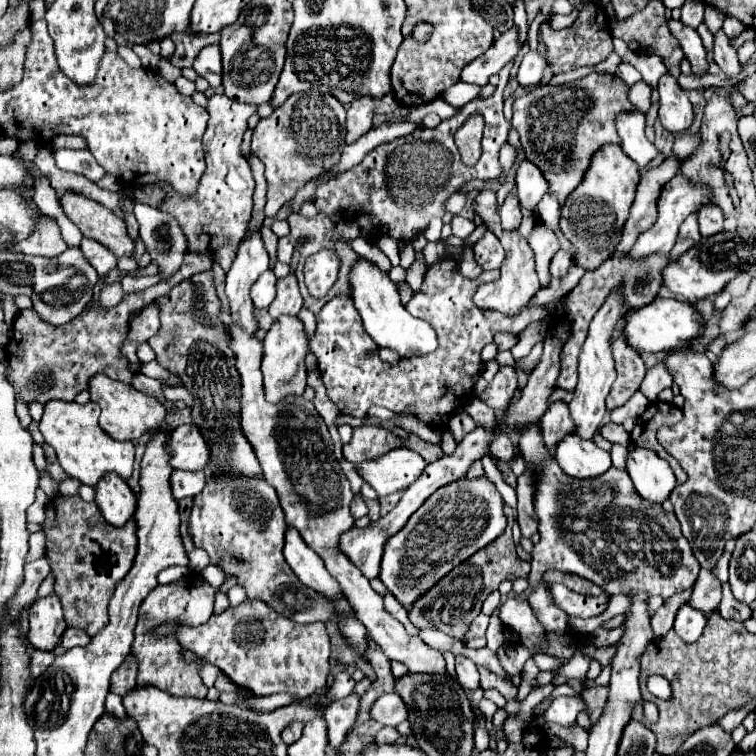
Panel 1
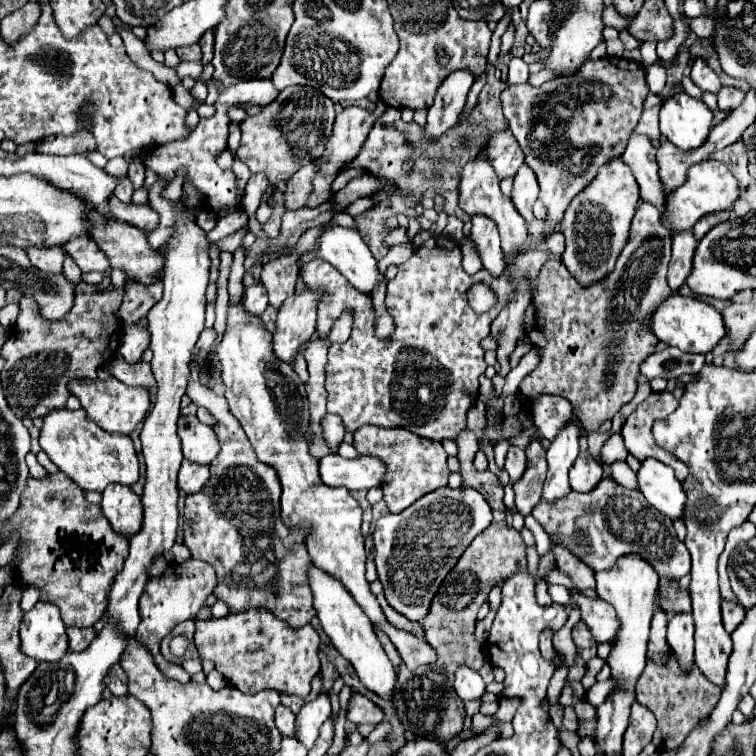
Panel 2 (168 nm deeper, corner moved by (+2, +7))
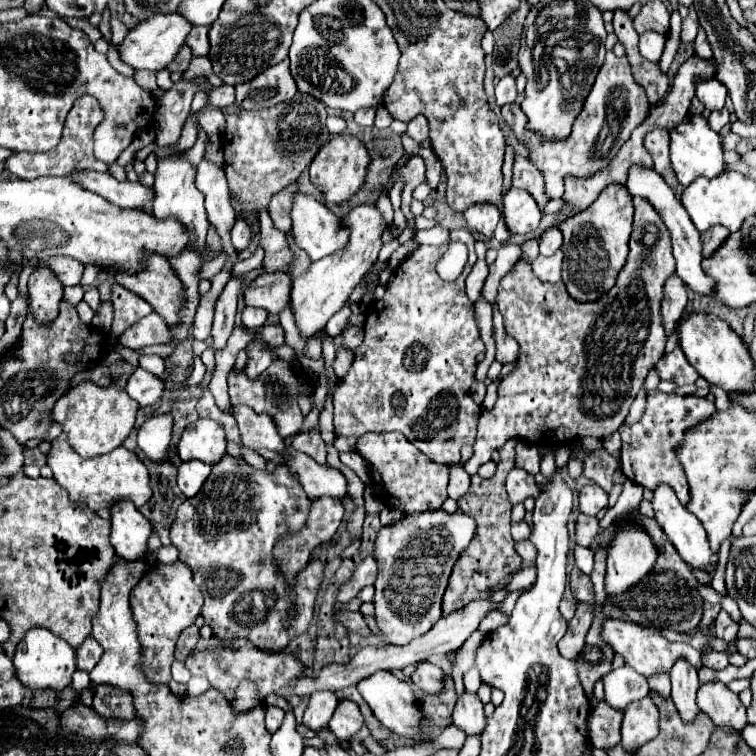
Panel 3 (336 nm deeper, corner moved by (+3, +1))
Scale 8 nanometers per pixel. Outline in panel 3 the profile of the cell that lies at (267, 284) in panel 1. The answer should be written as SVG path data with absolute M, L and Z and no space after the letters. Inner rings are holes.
M244 308L242 310L242 324L248 328L248 330L254 330L254 328L260 328L266 324L266 318L268 318L268 312L264 312L264 308Z

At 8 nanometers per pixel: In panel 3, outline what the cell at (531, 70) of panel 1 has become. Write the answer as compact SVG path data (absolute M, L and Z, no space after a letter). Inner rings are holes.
M508 74L496 84L496 104L504 106L514 100L516 100L516 78L512 74Z

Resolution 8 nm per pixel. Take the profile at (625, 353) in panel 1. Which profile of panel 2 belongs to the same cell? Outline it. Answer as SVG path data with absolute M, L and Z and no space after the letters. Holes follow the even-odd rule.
M641 200L631 224L629 242L617 258L615 272L607 278L585 288L559 260L549 260L541 268L533 302L527 306L523 318L525 334L539 354L539 366L519 384L519 392L527 400L535 400L541 394L567 398L587 432L597 430L605 420L611 420L623 404L633 400L639 366L655 352L659 342L651 332L651 318L659 304L671 294L665 282L671 260L671 240L673 236L661 224L659 210Z

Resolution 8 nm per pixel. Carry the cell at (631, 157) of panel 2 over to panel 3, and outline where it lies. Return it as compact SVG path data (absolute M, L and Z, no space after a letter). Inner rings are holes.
M632 164L630 172L628 172L628 182L626 188L632 196L640 196L644 200L648 200L656 212L660 212L670 236L672 236L672 248L674 248L674 258L676 258L676 274L686 282L688 288L692 288L694 292L702 294L702 296L710 296L714 290L714 280L708 278L700 266L702 262L702 244L700 244L700 232L694 228L688 212L684 210L682 202L676 198L676 194L672 192L672 188L664 182L664 178L660 174L656 174L654 168L644 168L642 164L636 166Z

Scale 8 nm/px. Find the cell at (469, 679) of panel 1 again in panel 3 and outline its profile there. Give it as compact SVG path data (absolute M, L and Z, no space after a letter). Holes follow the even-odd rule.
M464 690L456 702L452 718L454 718L454 724L460 726L466 734L482 732L486 724L486 716L484 716L484 704L480 702L478 694Z

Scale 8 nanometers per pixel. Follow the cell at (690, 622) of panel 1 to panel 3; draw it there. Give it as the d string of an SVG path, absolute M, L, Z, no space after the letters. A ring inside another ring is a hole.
M680 658L670 670L670 678L672 678L672 700L682 720L686 722L694 720L694 716L700 712L700 708L696 706L696 690L700 686L698 670L692 668L688 660Z

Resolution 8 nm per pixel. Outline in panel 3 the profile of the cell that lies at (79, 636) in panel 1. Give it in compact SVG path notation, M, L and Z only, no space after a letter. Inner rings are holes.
M88 636L84 640L84 644L80 644L80 648L76 650L76 666L78 666L78 670L88 670L90 672L98 664L102 652L104 652L102 646L92 636Z

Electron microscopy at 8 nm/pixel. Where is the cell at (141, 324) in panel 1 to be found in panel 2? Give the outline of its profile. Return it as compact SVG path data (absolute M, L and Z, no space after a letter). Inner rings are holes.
M133 324L133 326L129 326L129 330L123 330L119 352L125 358L125 362L129 362L129 364L141 362L141 356L147 346L149 346L147 328L139 328L139 324Z

